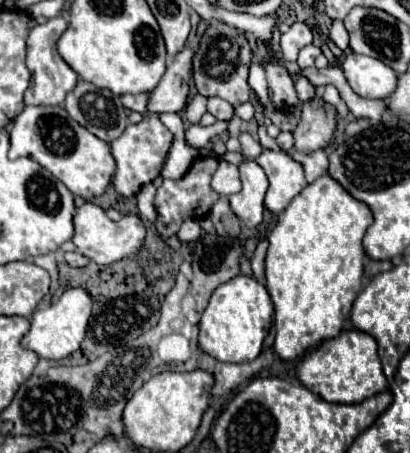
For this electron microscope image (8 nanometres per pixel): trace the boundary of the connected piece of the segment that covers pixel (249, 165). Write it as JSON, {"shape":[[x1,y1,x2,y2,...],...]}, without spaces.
{"shape":[[253,159,241,163,239,171,241,171,243,189,241,193,235,193,229,197,229,205,231,205,231,211,239,217,241,225,257,227,263,221,263,213,265,213,263,199,265,199,269,181,265,171]]}

